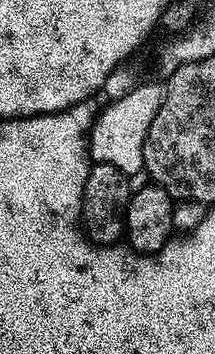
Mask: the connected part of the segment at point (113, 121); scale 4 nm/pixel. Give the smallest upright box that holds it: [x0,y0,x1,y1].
[89,82,167,176]

